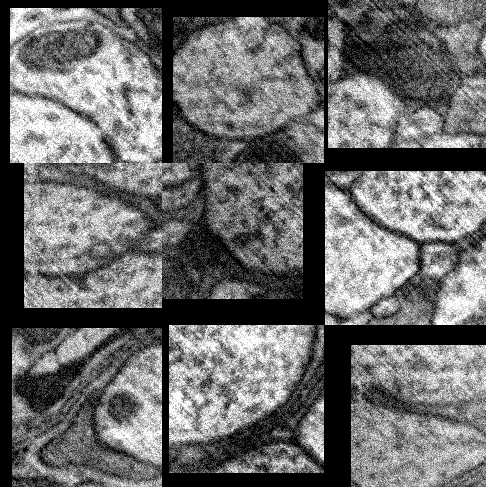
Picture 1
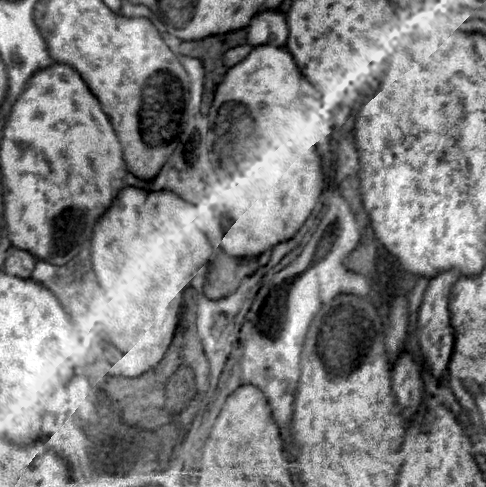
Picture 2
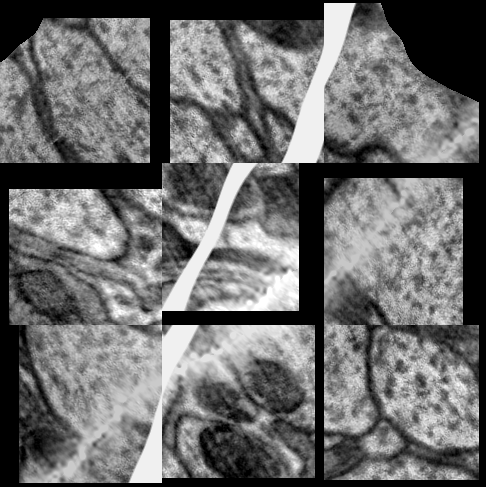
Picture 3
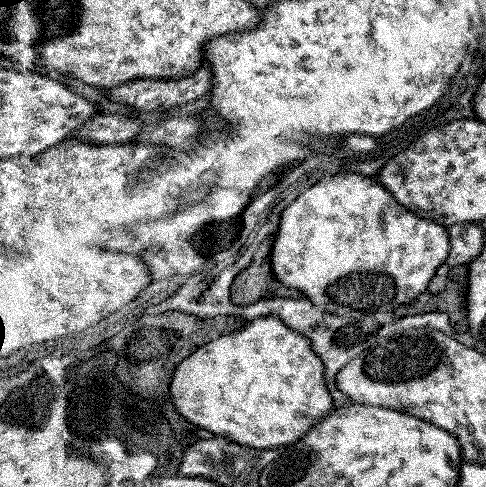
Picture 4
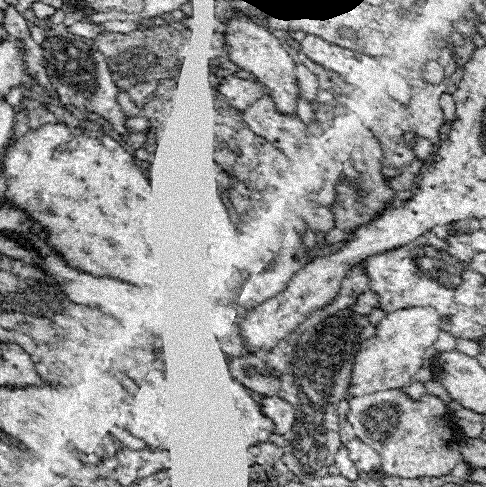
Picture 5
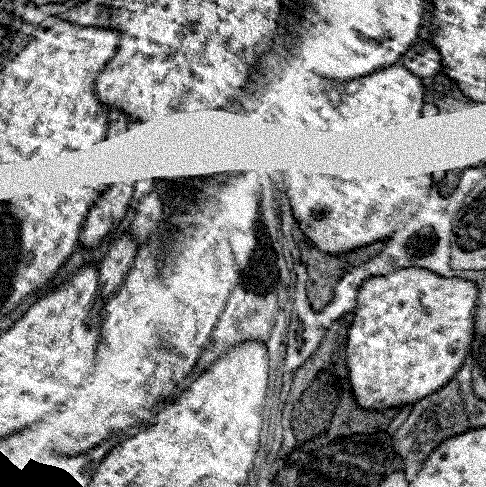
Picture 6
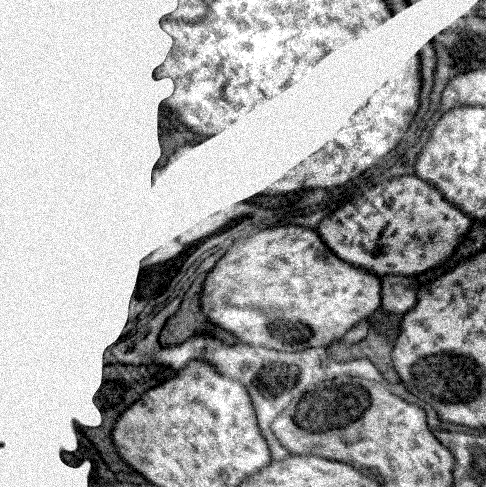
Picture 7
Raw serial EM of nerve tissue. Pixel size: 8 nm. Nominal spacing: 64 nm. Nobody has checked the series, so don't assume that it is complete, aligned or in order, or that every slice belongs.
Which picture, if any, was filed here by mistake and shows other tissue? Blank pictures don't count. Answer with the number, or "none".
5

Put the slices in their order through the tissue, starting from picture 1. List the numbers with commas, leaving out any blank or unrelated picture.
1, 6, 7, 3, 4, 2

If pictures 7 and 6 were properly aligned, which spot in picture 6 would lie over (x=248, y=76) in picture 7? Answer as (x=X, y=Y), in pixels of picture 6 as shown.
(x=188, y=32)

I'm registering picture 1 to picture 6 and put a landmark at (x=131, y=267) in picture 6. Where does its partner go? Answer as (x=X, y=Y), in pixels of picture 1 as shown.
(x=160, y=259)

